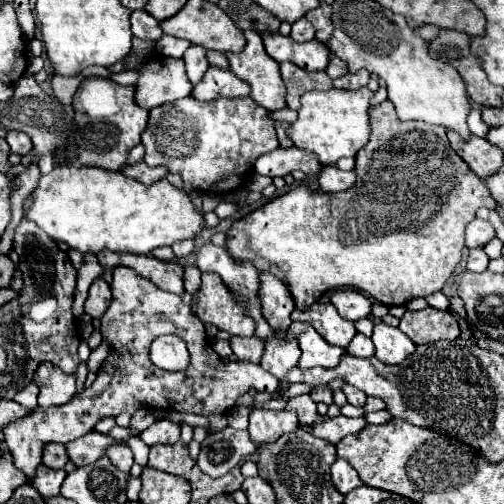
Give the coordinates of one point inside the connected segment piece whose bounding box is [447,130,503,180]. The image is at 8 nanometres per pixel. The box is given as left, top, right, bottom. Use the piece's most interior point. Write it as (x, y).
(482, 158)

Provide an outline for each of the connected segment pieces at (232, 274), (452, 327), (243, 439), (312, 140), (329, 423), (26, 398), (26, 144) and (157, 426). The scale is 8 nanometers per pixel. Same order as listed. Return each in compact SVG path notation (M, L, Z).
M209 242L197 252L195 266L201 272L219 274L221 280L225 282L225 286L229 286L229 290L233 290L233 294L237 294L237 298L241 298L241 302L245 302L245 308L249 308L249 318L253 318L253 322L255 322L253 336L261 338L263 342L273 338L275 332L271 330L271 326L265 322L265 318L261 314L259 272L255 270L253 264L235 262L227 254L225 248L215 246L215 244Z
M431 306L411 312L407 310L401 318L399 328L415 344L431 344L437 340L454 340L460 336L460 326L456 317L448 310L440 311Z
M231 426L209 434L201 444L197 466L211 478L225 476L245 456L253 454L257 446L251 442L247 430L235 430Z
M331 88L327 92L307 92L301 98L301 110L297 122L289 128L289 138L301 150L309 150L319 156L323 166L335 164L339 158L355 156L369 140L371 126L369 126L369 100L373 92L369 88L351 90L337 90Z
M337 416L337 418L329 418L321 424L315 424L311 430L315 436L331 442L331 444L337 444L339 440L343 440L345 436L357 432L357 430L363 430L367 426L367 422L363 418L347 418L347 416Z
M31 382L29 386L25 386L25 390L19 390L19 392L17 392L17 398L13 398L13 400L25 408L34 409L38 406L38 393L39 388Z
M7 132L7 142L11 146L11 152L21 154L21 156L25 156L33 148L31 138L25 136L25 134L21 134L21 132Z
M157 420L153 422L145 432L139 436L147 446L155 444L173 444L179 440L179 426L169 420Z

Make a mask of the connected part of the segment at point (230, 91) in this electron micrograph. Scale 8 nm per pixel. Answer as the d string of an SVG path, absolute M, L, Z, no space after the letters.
M209 66L201 82L193 86L191 96L203 102L217 100L217 98L243 98L249 96L249 84L239 80L231 70Z

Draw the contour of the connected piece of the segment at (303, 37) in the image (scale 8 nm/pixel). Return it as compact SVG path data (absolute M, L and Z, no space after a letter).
M301 18L301 20L293 22L293 26L291 26L291 38L293 38L295 42L307 42L307 40L313 40L313 38L315 38L313 24L311 24L307 18Z

